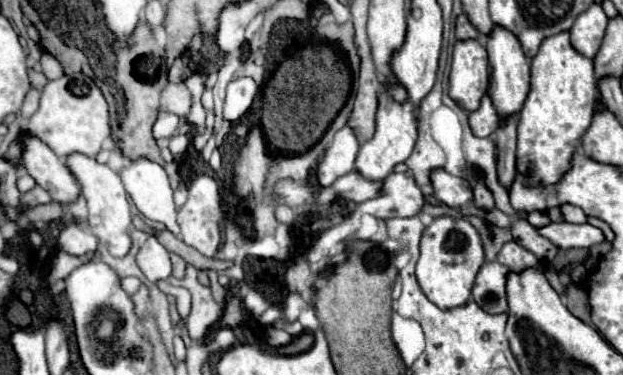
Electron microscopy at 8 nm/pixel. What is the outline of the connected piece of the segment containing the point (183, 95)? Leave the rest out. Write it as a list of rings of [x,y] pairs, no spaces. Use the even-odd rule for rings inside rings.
[[[167,87],[161,97],[161,109],[175,113],[177,117],[187,117],[191,103],[193,101],[187,87]]]

